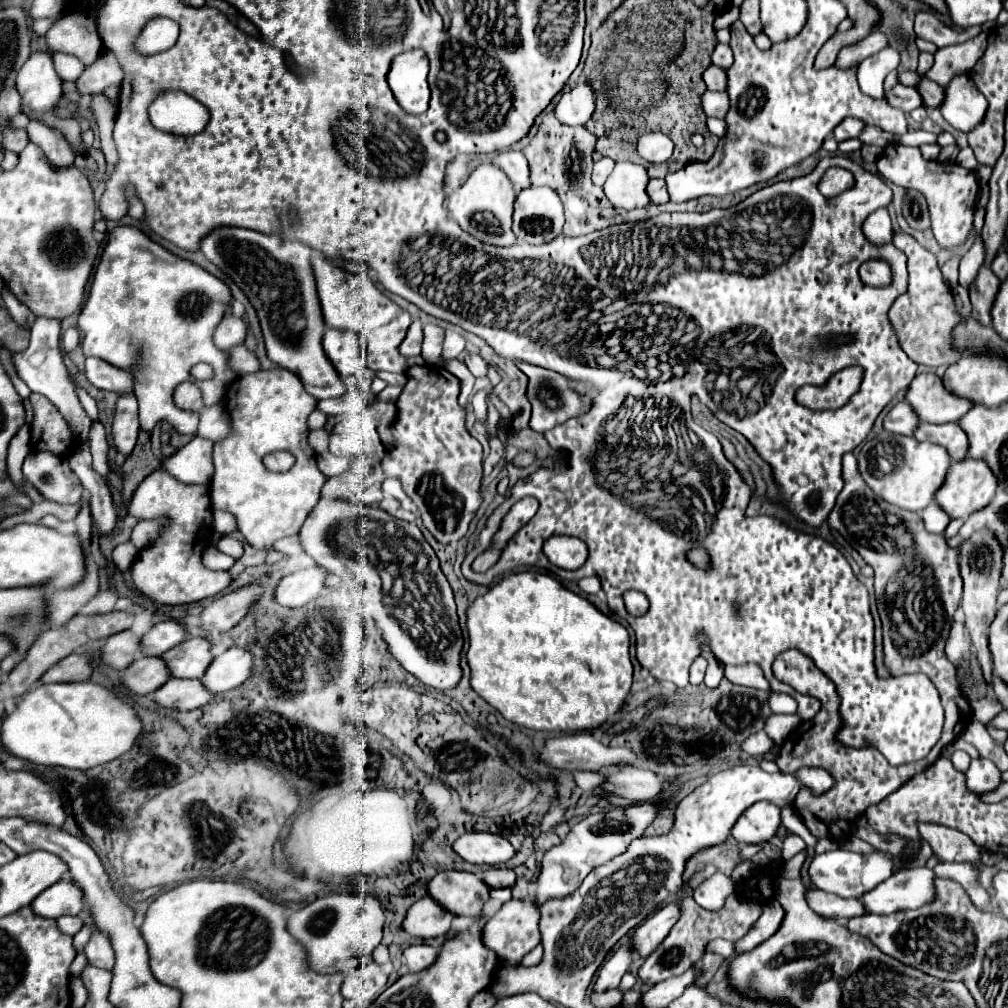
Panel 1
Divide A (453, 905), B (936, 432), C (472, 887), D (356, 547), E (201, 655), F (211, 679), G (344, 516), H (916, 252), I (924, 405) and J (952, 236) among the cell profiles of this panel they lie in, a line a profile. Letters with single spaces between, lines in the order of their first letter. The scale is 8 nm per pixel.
A C
B
D G
E
F
H
I
J

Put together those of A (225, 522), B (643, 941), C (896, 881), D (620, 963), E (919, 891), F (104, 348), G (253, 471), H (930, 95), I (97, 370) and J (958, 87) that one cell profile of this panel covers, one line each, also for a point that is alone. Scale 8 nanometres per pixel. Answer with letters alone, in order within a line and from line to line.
A
B
C E
D
F
G
H
I
J

